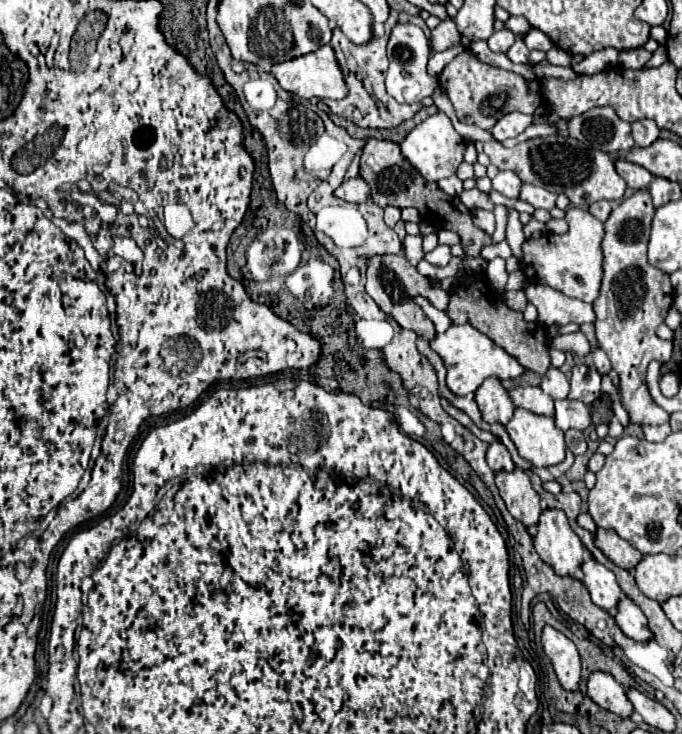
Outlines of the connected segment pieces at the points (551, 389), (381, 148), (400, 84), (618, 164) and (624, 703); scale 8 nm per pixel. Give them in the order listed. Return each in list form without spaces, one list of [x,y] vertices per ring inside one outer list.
[[[550,368],[542,376],[542,386],[540,388],[544,390],[544,394],[552,396],[554,400],[564,400],[564,398],[568,398],[570,382],[568,382],[568,378],[558,368]]]
[[[370,138],[366,148],[362,150],[362,162],[360,162],[360,176],[370,184],[372,188],[372,200],[386,208],[386,206],[396,206],[396,208],[416,208],[420,216],[436,226],[436,228],[450,228],[462,238],[462,246],[468,256],[480,256],[480,248],[490,244],[490,236],[476,228],[472,222],[472,214],[468,208],[462,204],[458,208],[450,210],[450,204],[446,204],[446,210],[442,208],[442,190],[436,182],[426,182],[422,174],[402,156],[400,146],[396,142],[388,140],[376,140]]]
[[[396,24],[388,40],[388,58],[390,68],[386,72],[386,90],[400,104],[416,104],[426,96],[432,96],[436,88],[436,80],[426,72],[426,64],[430,58],[430,44],[424,36],[422,28],[414,24]]]
[[[614,158],[614,168],[616,172],[626,180],[626,184],[632,188],[632,190],[642,190],[642,188],[648,188],[648,184],[652,182],[652,174],[638,166],[638,164],[632,164],[628,160],[622,160],[622,158]]]
[[[592,672],[586,680],[586,694],[604,710],[610,710],[618,716],[630,716],[632,714],[632,704],[626,700],[624,686],[618,684],[612,674],[606,672]]]

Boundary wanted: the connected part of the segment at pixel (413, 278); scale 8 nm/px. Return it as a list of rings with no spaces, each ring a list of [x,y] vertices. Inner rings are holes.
[[[374,256],[374,260],[370,260],[370,268],[366,272],[366,292],[374,298],[374,302],[388,314],[392,316],[402,328],[406,330],[414,330],[418,336],[422,336],[424,340],[432,340],[436,336],[434,324],[430,318],[426,318],[426,314],[422,312],[422,308],[414,302],[416,296],[424,296],[432,302],[434,308],[438,310],[446,310],[448,302],[450,302],[450,294],[444,292],[442,288],[430,284],[430,280],[422,274],[418,274],[418,270],[414,266],[410,266],[410,262],[404,256]]]

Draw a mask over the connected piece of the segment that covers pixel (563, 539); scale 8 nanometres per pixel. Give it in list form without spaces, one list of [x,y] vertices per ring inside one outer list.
[[[558,508],[542,510],[532,542],[538,556],[550,564],[558,576],[572,576],[586,556],[584,544],[570,528],[566,514]]]

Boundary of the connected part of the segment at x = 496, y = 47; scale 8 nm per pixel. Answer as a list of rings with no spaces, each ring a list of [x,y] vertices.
[[[500,30],[500,32],[494,32],[494,36],[488,40],[488,46],[492,52],[508,52],[508,48],[514,44],[516,36],[510,32],[510,30]]]

